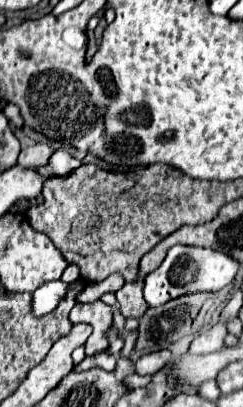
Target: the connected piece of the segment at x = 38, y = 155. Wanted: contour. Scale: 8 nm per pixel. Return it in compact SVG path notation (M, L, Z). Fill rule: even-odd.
M36 144L30 148L22 148L18 156L18 164L20 166L42 166L52 156L52 152L54 150L48 144Z

